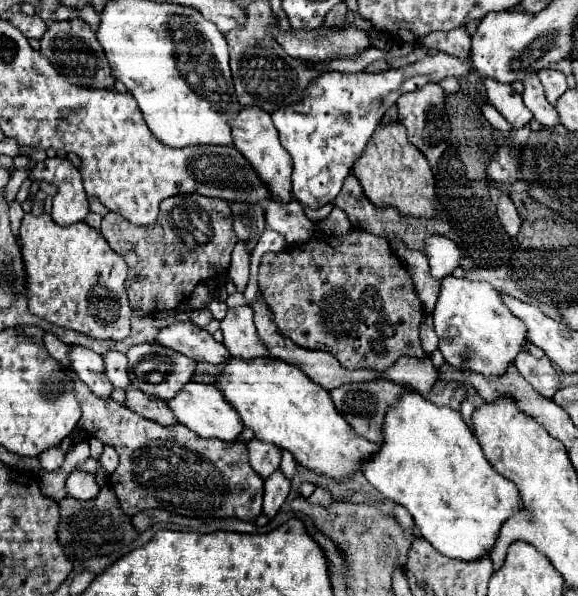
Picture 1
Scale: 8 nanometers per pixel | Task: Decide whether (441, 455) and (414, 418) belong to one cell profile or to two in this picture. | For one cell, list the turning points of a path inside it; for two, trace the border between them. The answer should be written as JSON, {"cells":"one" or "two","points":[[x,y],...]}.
{"cells":"one","points":[[420,438]]}

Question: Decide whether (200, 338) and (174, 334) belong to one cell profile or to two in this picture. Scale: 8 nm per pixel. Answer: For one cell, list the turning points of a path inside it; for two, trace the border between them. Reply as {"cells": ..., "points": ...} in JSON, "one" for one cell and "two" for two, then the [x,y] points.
{"cells":"one","points":[[186,336]]}

